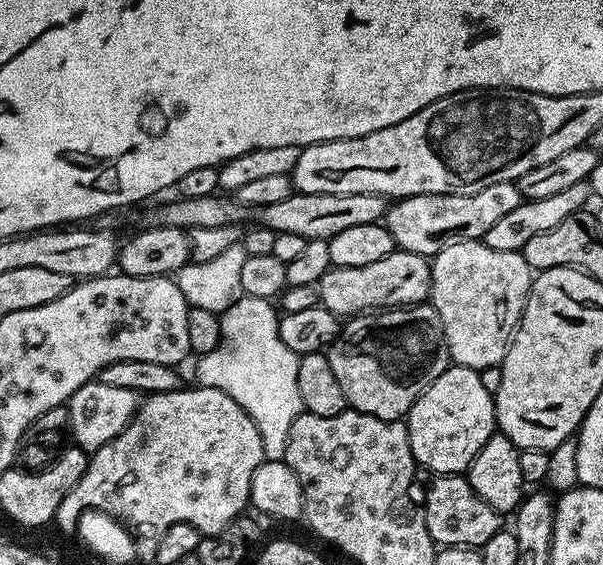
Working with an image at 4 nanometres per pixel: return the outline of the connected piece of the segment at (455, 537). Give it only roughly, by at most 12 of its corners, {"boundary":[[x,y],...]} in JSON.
{"boundary":[[466,476],[430,478],[422,502],[439,547],[479,549],[501,515]]}

